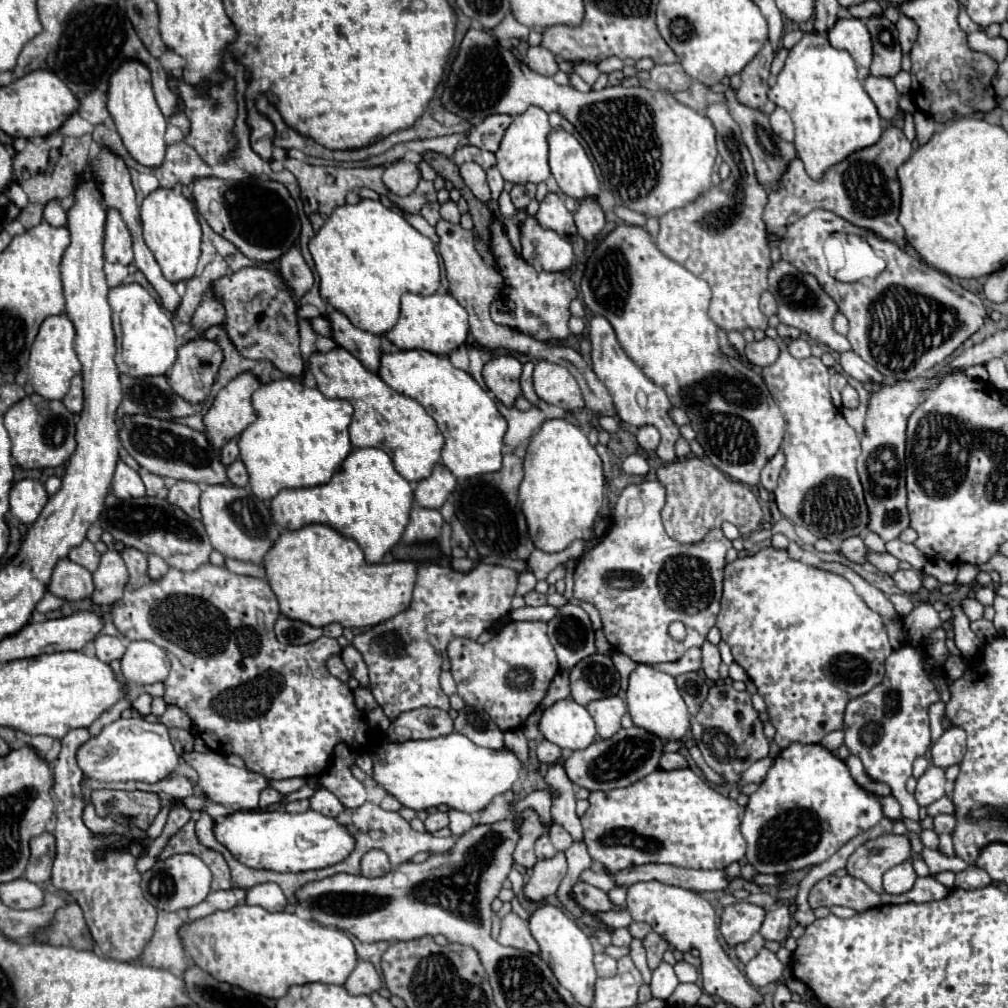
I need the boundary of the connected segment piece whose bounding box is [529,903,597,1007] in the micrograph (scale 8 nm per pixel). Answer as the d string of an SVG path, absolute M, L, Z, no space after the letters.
M541 903L533 915L529 917L529 929L535 941L541 947L541 959L549 965L557 981L573 993L573 997L581 1005L591 1005L593 1003L593 985L595 985L595 969L593 969L593 947L587 937L587 933L577 925L573 917L569 917L563 909L551 905L551 903Z

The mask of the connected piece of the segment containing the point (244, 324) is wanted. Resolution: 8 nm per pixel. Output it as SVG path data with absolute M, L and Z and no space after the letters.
M245 267L233 275L217 279L213 283L213 295L221 299L227 309L227 333L243 357L267 359L285 375L303 381L305 365L299 351L295 301L279 271L269 271L263 267Z

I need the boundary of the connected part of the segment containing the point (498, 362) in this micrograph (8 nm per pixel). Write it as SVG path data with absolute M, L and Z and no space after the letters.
M509 355L491 359L483 367L483 379L485 379L487 389L505 407L513 407L517 395L521 393L519 377L521 377L521 363Z

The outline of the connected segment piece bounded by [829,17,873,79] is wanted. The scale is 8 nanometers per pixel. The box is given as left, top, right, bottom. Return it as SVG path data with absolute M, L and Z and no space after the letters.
M839 19L835 27L829 31L829 43L835 49L847 51L853 61L857 63L859 79L865 79L869 75L869 65L873 59L873 47L871 47L871 35L867 31L867 25L861 19Z

